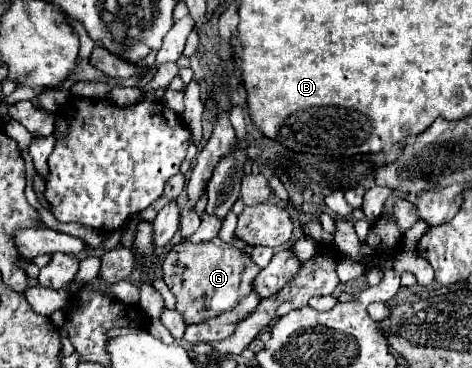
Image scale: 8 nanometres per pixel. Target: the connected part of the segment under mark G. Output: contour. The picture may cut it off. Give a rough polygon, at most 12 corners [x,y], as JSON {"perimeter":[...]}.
{"perimeter":[[218,237],[162,263],[186,325],[252,291],[260,267]]}

